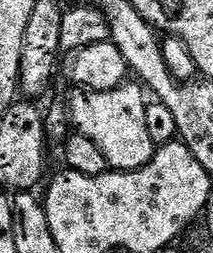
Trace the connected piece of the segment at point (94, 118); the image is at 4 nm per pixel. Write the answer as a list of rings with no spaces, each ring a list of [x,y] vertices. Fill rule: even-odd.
[[[126,83],[111,91],[81,89],[67,104],[72,128],[99,146],[110,170],[126,173],[151,163],[155,146],[147,132],[147,97],[140,84]]]

